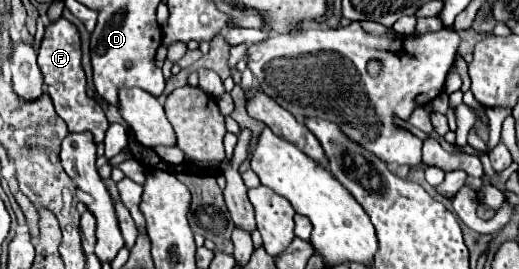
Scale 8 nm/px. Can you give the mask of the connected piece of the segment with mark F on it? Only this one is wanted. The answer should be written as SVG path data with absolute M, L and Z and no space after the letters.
M65 17L51 21L45 27L45 35L43 35L43 41L39 47L37 61L39 61L39 69L43 73L45 91L53 99L55 111L67 123L69 131L91 131L95 137L95 143L101 143L105 139L109 121L107 121L103 109L97 105L97 101L87 97L87 79L85 79L85 71L81 67L79 29Z

